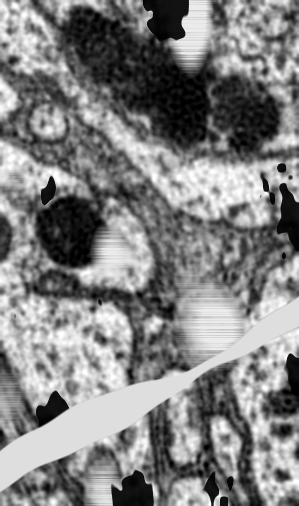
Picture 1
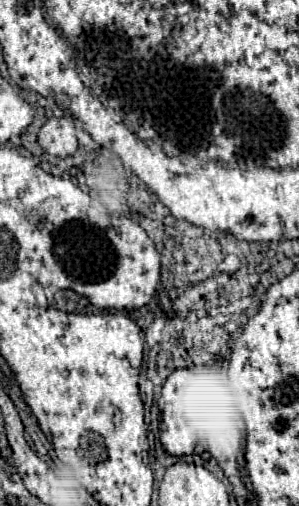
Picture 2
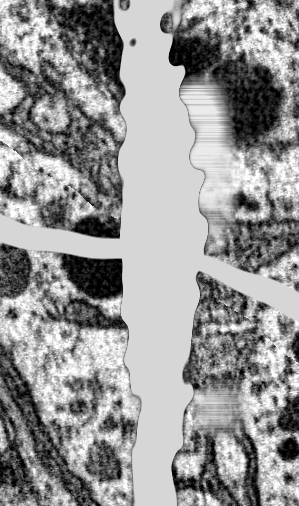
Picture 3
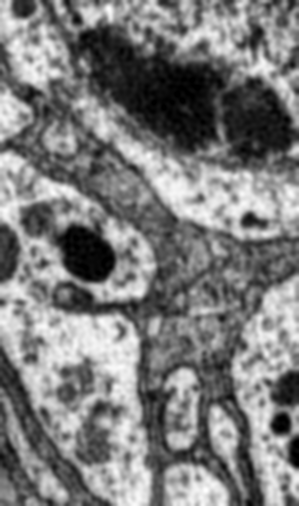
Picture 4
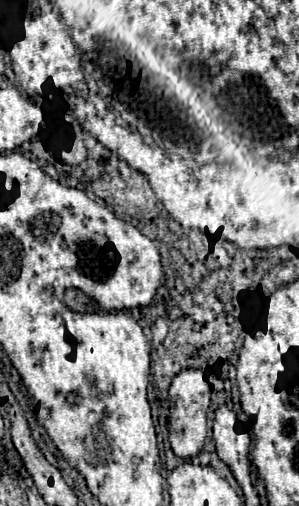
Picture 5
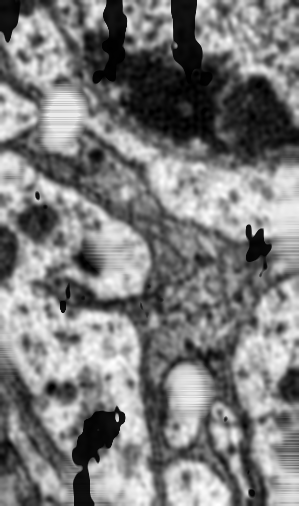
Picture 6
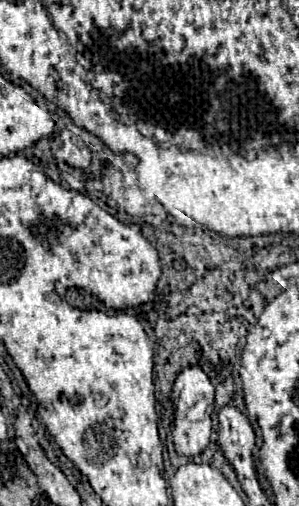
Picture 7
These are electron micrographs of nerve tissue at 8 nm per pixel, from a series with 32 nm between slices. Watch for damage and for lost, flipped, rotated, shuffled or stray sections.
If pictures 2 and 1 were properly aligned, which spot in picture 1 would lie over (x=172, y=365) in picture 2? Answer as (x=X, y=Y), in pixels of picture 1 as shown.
(x=169, y=360)

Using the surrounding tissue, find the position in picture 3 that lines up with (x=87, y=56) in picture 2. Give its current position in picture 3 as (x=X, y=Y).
(x=78, y=32)

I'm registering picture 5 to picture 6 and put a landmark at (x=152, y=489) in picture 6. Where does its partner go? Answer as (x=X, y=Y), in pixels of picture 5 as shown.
(x=159, y=495)

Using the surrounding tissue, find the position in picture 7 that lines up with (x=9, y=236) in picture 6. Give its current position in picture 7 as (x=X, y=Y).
(x=18, y=244)

